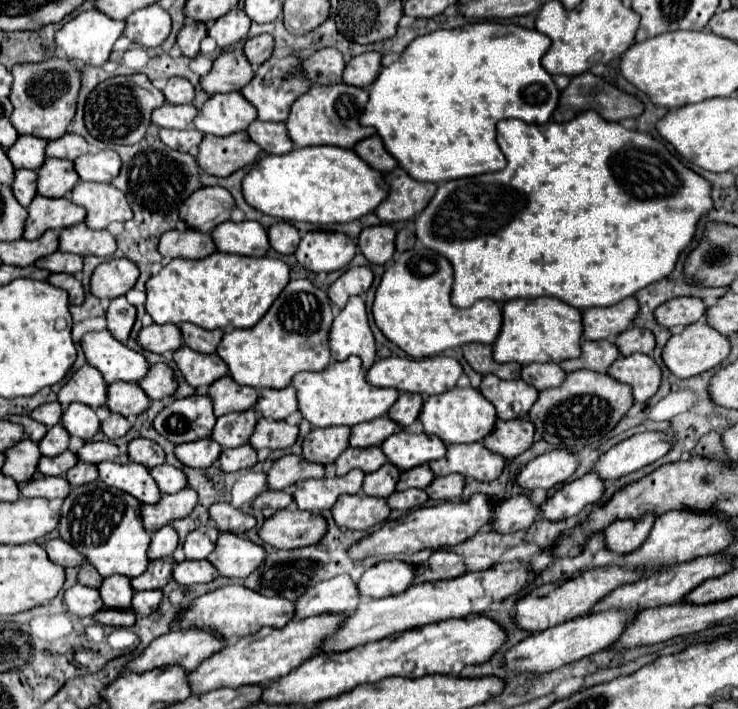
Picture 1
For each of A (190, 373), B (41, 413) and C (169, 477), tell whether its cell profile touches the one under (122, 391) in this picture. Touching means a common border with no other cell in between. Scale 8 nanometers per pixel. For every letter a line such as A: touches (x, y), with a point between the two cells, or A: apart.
A: apart
B: apart
C: apart

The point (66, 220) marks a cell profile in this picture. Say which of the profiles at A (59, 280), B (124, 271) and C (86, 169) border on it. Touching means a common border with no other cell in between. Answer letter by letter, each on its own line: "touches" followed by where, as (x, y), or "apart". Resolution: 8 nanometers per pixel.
A: apart
B: apart
C: apart

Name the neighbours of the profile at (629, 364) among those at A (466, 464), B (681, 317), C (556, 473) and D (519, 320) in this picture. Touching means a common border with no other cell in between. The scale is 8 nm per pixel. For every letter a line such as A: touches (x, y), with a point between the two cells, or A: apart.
A: apart
B: apart
C: apart
D: apart

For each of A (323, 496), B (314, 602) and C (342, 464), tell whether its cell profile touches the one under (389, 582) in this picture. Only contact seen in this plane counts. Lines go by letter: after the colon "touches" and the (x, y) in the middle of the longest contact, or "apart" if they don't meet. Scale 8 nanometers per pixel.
A: apart
B: touches (357, 590)
C: apart

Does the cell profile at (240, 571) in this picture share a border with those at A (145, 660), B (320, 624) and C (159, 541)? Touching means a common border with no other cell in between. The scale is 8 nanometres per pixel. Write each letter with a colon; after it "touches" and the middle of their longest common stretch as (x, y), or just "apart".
A: apart
B: apart
C: apart

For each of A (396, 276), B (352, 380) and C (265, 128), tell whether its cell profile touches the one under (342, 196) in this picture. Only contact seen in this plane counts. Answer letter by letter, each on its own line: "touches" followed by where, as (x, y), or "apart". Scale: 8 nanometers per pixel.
A: apart
B: apart
C: touches (280, 154)

